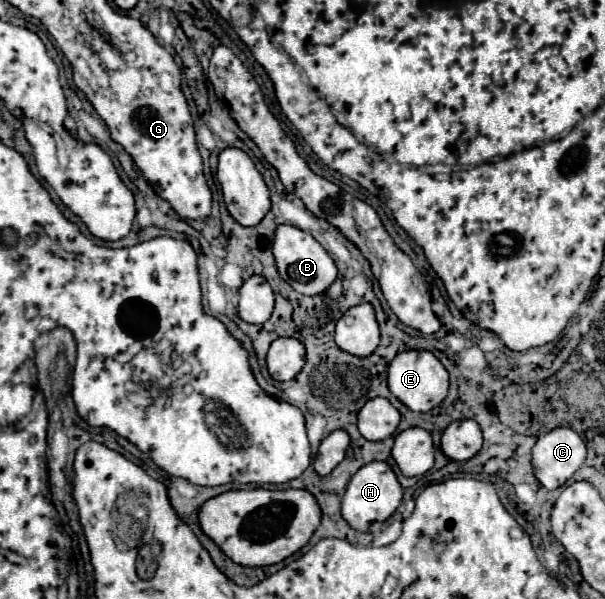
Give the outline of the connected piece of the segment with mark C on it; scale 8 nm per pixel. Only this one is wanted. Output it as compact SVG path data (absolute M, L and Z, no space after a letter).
M554 428L542 434L532 448L534 474L548 490L566 484L584 460L586 444L572 428Z

